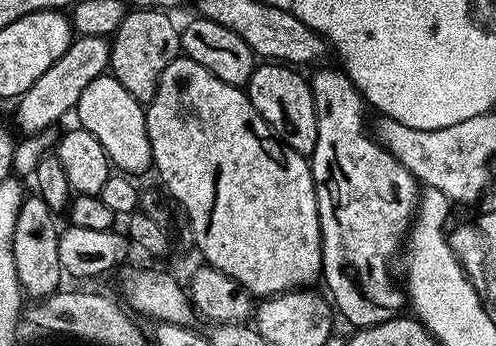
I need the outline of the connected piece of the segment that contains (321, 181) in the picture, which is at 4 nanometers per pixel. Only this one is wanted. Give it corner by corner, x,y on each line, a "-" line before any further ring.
325,66
318,68
323,70
315,69
315,74
308,78
312,100
316,104
316,148
308,161
314,177
322,233
320,278
323,283
326,281
333,309
340,318
342,313
343,320
351,322
354,328
375,326
392,316
390,298
401,299
404,294
403,287
399,283
397,286
390,275
390,265
397,254
399,257
416,217
420,183
400,160
396,160
396,156
392,156
392,152
378,143
377,137
368,129
368,122
366,126
368,103
354,87
354,81
341,69

